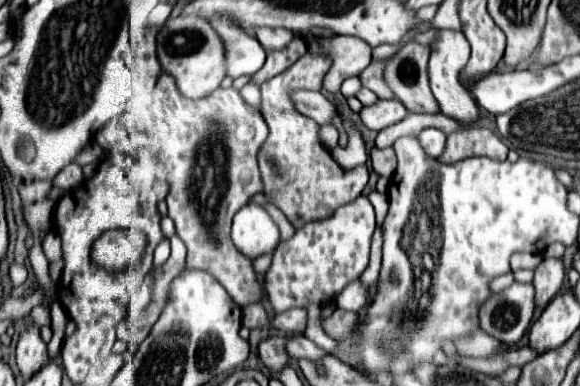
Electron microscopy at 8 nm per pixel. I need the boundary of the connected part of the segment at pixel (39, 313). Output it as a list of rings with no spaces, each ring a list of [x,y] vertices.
[[[34,307],[30,317],[32,317],[32,321],[36,321],[38,327],[50,325],[50,309],[46,309],[46,307]]]

